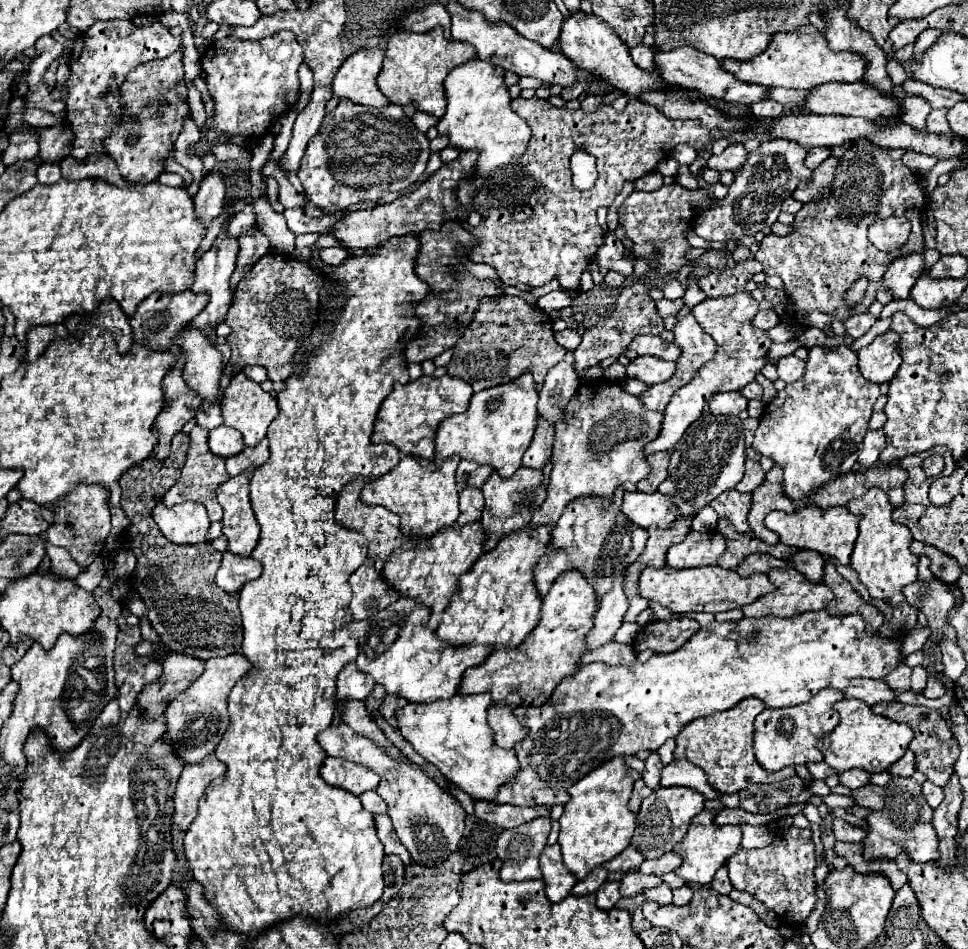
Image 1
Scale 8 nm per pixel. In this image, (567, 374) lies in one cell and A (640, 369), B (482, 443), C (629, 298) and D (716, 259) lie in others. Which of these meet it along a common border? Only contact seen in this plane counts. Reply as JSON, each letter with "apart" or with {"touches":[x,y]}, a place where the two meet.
{"A":"apart","B":{"touches":[536,404]},"C":{"touches":[573,366]},"D":"apart"}

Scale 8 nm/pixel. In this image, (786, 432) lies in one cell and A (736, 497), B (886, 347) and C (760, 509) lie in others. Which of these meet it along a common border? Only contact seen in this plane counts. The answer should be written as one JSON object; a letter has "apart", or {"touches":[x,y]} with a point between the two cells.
{"A":"apart","B":{"touches":[861,372]},"C":{"touches":[782,483]}}

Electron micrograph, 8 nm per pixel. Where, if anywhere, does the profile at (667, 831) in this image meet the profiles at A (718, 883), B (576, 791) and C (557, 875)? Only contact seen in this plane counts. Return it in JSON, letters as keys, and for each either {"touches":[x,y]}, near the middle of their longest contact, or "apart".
{"A":"apart","B":{"touches":[633,831]},"C":"apart"}

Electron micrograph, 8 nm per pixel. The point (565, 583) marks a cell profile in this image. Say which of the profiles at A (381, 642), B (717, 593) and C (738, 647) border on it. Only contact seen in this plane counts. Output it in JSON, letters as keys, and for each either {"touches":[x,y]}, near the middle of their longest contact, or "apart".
{"A":{"touches":[469,667]},"B":"apart","C":{"touches":[559,682]}}

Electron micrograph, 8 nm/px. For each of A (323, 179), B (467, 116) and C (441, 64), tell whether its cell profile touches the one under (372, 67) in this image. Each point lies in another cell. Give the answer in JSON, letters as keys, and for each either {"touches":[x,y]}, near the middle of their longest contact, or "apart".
{"A":{"touches":[362,104]},"B":"apart","C":{"touches":[378,74]}}

